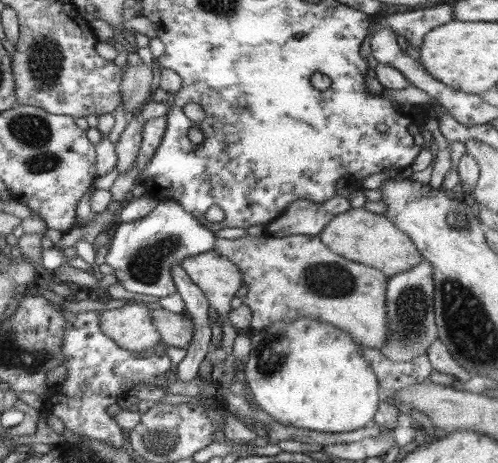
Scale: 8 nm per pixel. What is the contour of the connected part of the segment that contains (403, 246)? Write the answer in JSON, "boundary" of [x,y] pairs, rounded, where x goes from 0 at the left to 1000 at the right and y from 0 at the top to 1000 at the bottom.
{"boundary":[[[707,447],[673,467],[655,482],[655,492],[641,510],[673,546],[721,570],[765,583],[779,598],[819,587],[845,570],[851,559],[819,503],[807,501],[779,469],[739,456],[731,447],[717,451]]]}

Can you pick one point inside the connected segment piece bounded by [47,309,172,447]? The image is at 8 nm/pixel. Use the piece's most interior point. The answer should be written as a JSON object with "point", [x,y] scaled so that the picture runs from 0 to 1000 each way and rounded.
{"point":[195,790]}

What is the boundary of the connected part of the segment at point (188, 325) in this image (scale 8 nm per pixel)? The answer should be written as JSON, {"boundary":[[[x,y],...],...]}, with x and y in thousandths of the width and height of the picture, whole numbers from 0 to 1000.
{"boundary":[[[309,667],[307,691],[321,734],[335,747],[376,754],[388,728],[390,706],[371,676],[349,676],[335,667]]]}

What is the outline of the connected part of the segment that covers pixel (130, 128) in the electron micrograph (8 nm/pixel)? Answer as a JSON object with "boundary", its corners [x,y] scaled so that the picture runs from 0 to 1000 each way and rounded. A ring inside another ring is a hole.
{"boundary":[[[281,248],[267,253],[257,263],[253,281],[241,289],[237,307],[231,309],[231,326],[235,333],[231,365],[237,367],[239,376],[249,376],[271,354],[281,324],[281,302],[289,268],[293,268],[293,261]]]}

